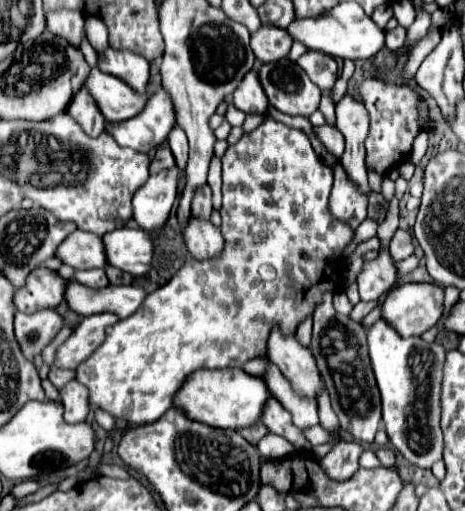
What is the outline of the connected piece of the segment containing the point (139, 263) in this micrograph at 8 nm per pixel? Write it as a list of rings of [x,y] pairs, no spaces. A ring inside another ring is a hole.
[[[119,228],[103,236],[107,246],[107,264],[123,272],[129,272],[133,278],[141,278],[153,270],[155,244],[151,234],[141,228]]]

